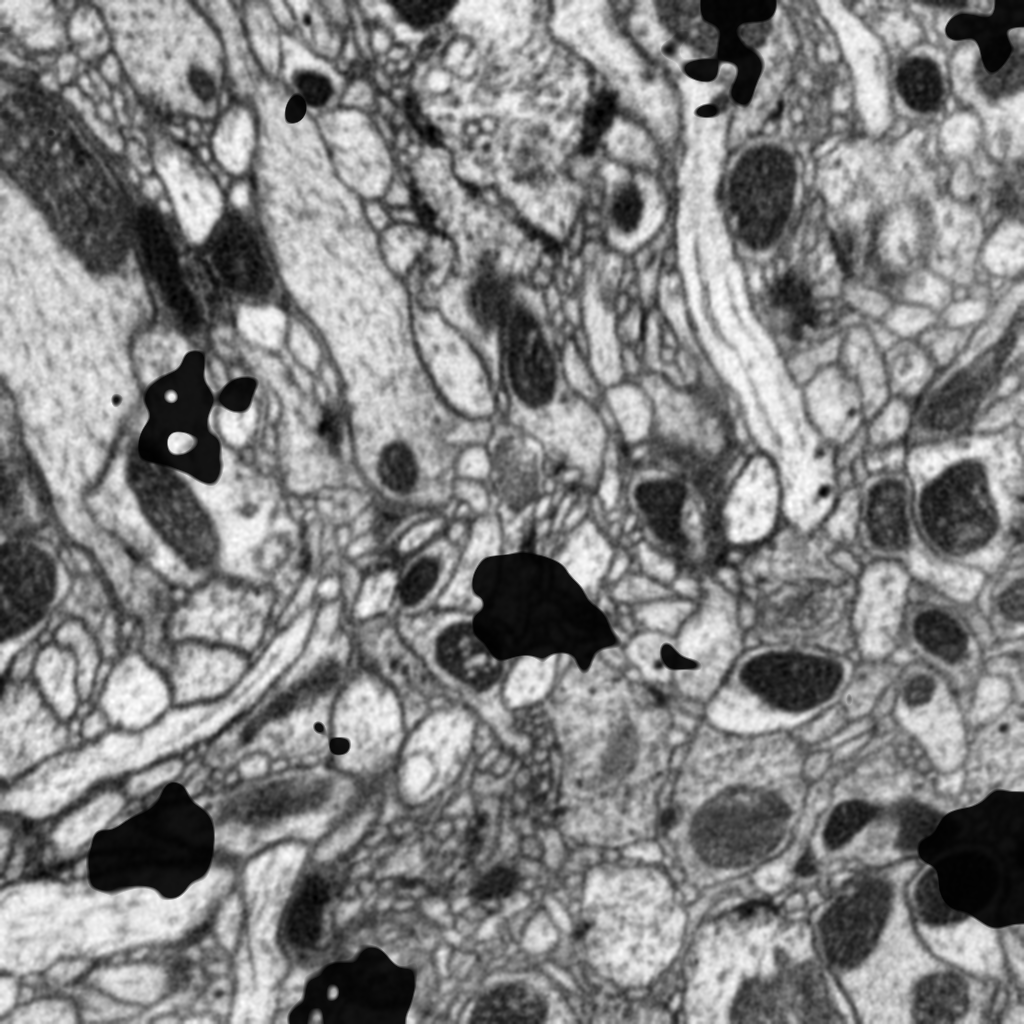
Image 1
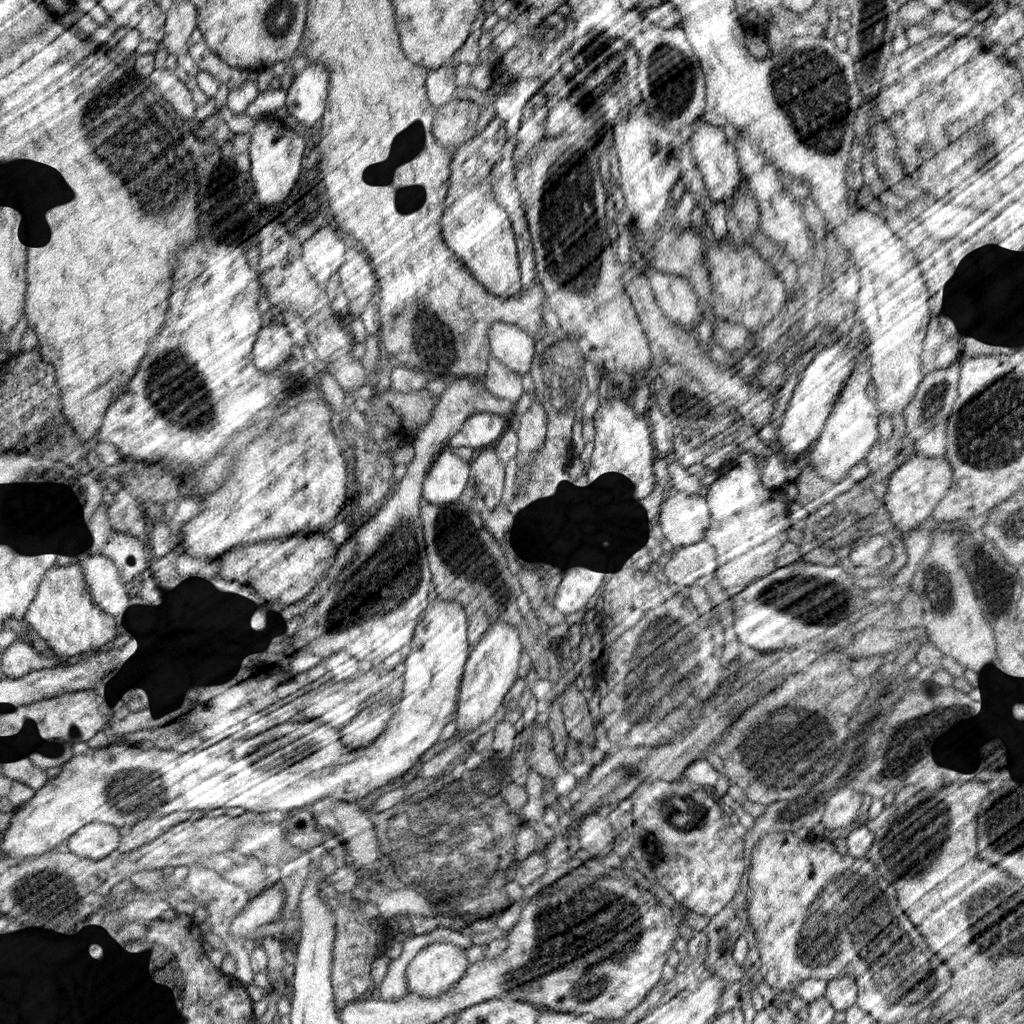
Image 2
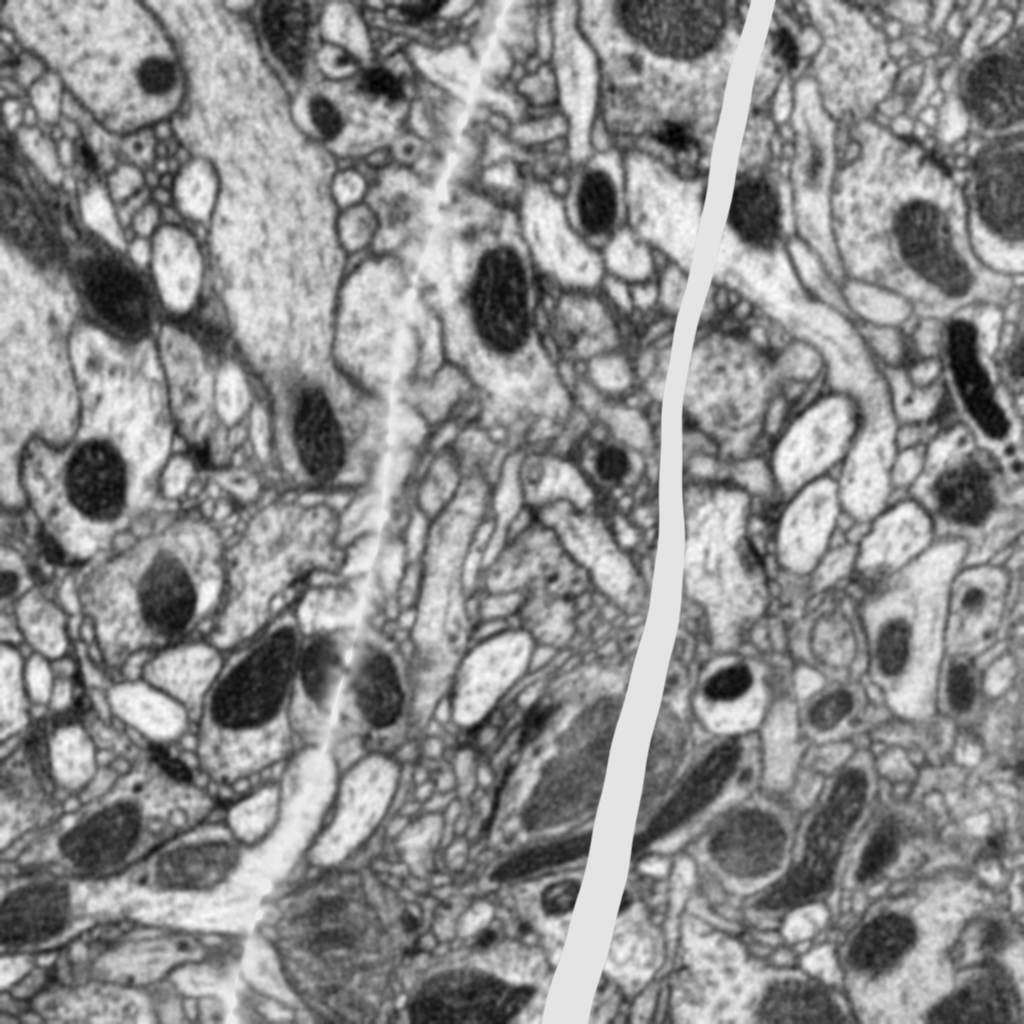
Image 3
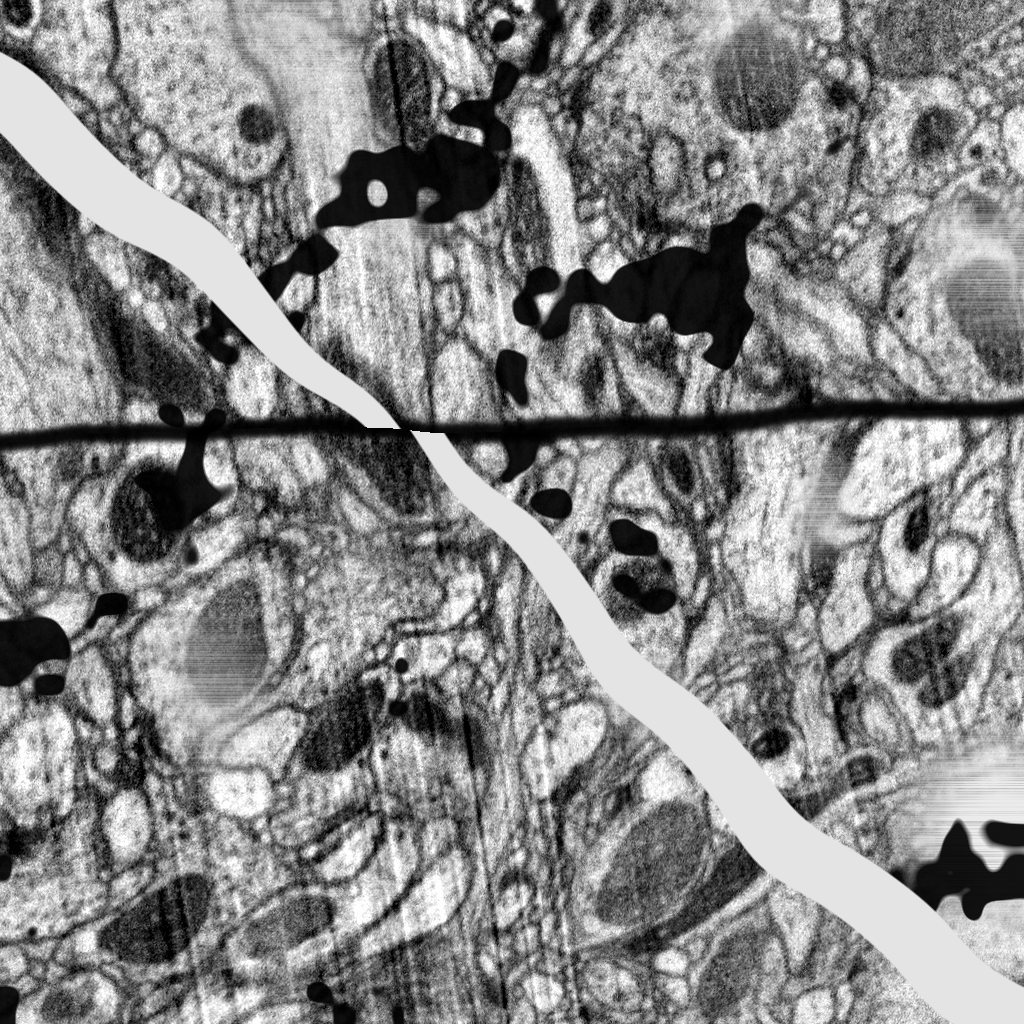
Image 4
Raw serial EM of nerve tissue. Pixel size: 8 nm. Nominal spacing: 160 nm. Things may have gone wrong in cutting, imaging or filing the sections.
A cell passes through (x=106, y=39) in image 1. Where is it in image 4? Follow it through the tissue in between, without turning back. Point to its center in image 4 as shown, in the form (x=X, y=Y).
(x=168, y=177)

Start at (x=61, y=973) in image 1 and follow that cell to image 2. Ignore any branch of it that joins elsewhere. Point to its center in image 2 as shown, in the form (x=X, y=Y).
(x=145, y=833)

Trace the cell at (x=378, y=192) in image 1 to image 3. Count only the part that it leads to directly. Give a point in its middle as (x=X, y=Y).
(x=354, y=117)

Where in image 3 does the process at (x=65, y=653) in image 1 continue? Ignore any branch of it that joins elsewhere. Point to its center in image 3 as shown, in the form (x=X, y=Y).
(x=40, y=680)

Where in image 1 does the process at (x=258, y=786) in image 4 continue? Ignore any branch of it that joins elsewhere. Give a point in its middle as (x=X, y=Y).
(x=133, y=694)

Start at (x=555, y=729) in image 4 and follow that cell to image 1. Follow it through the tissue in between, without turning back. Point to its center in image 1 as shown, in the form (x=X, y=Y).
(x=530, y=682)

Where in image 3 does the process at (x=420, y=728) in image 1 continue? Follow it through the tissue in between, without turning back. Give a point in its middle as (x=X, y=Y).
(x=364, y=797)

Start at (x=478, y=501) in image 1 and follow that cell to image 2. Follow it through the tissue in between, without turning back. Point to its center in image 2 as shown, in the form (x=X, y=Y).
(x=500, y=381)

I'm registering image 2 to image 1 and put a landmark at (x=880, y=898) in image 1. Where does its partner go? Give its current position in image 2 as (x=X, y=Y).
(x=944, y=825)

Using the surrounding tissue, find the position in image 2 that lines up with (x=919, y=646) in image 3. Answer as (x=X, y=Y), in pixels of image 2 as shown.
(x=955, y=567)

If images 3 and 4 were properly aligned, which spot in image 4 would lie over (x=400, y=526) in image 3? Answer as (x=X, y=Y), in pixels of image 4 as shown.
(x=492, y=592)

